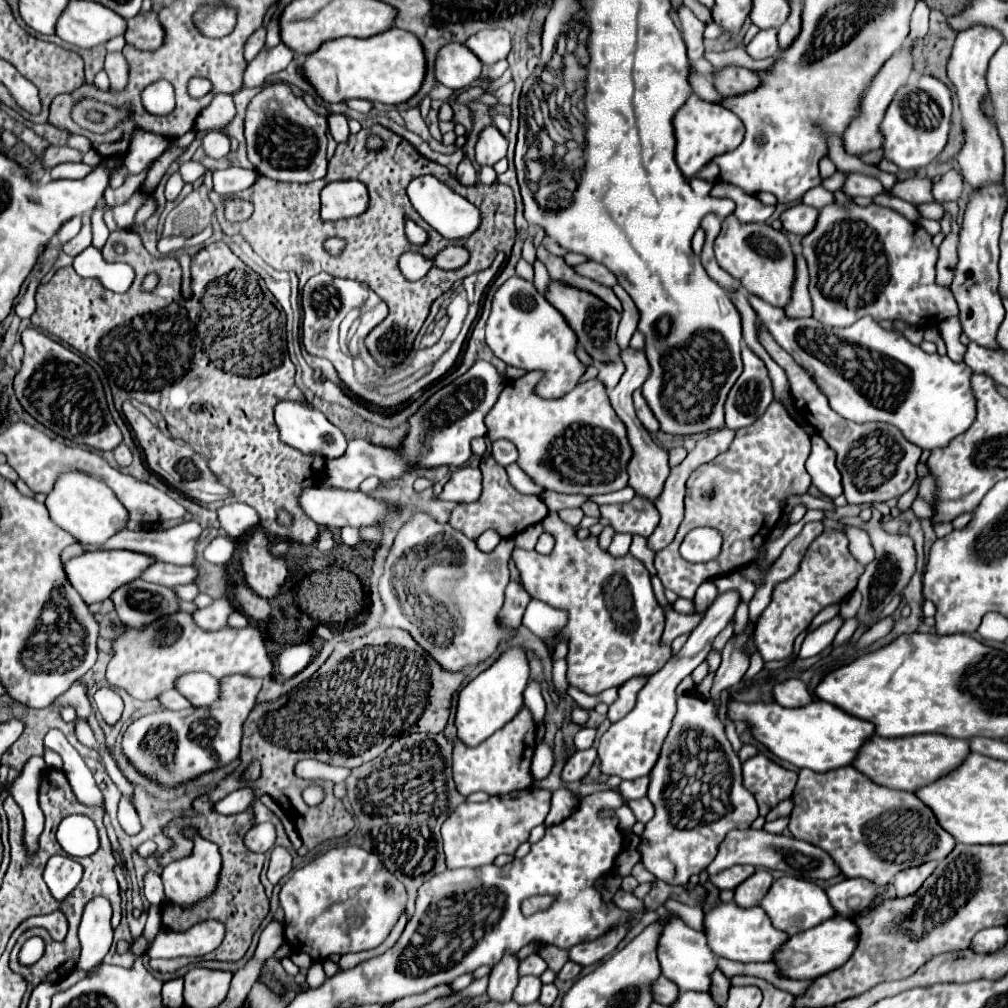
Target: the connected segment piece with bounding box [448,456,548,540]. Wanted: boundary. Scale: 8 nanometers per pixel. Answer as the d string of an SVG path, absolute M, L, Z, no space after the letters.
M484 456L482 458L480 470L484 474L484 488L482 488L480 498L472 506L456 506L452 510L452 514L450 514L450 520L448 520L448 524L452 528L462 532L470 540L476 540L486 530L496 530L500 536L504 536L504 534L518 534L524 528L540 522L548 514L548 508L542 502L542 498L540 496L520 494L508 482L508 474L506 474L504 466L496 464L496 460L492 456Z

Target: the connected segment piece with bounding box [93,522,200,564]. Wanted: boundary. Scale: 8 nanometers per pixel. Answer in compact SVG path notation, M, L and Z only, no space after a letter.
M182 522L164 532L130 532L122 530L116 538L110 538L102 545L93 545L93 551L103 550L132 550L138 554L148 554L160 562L172 564L192 564L196 558L196 540L200 534L200 526L196 522Z

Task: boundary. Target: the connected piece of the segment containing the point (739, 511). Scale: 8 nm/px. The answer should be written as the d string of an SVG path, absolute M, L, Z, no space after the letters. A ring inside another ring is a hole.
M776 400L752 426L736 430L732 446L716 460L694 470L686 482L686 516L674 542L656 552L654 558L664 588L676 592L680 598L693 600L702 582L726 576L728 568L736 568L736 556L742 556L742 544L748 544L750 532L756 532L758 516L772 516L772 500L808 492L810 474L804 468L808 456L810 436ZM696 526L708 526L722 534L722 550L710 562L692 564L678 552L684 536Z

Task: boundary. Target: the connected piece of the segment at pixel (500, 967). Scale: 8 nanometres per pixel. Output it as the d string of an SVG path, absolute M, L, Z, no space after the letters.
M508 952L490 972L490 984L488 984L488 996L496 1002L508 1002L512 998L512 992L518 982L518 966L520 960L516 954Z

